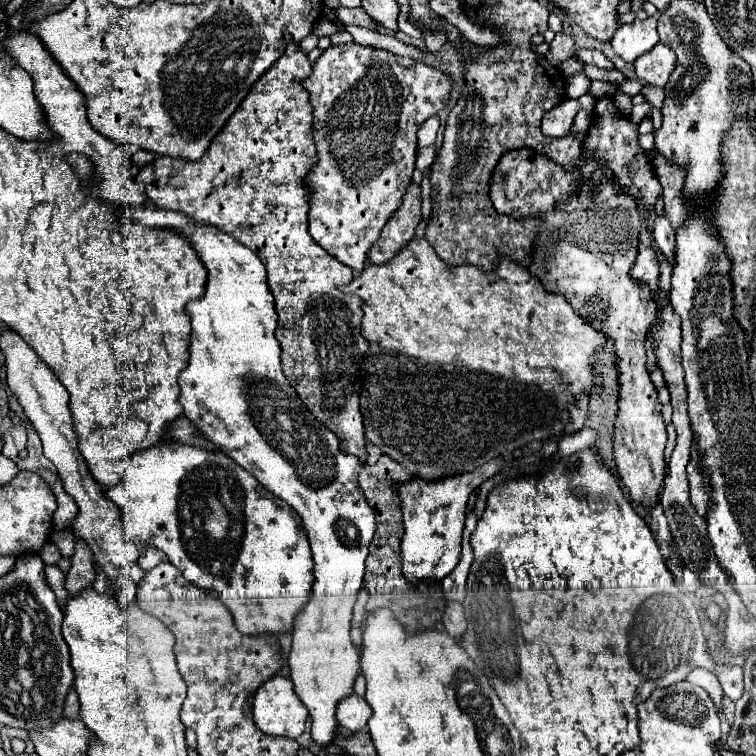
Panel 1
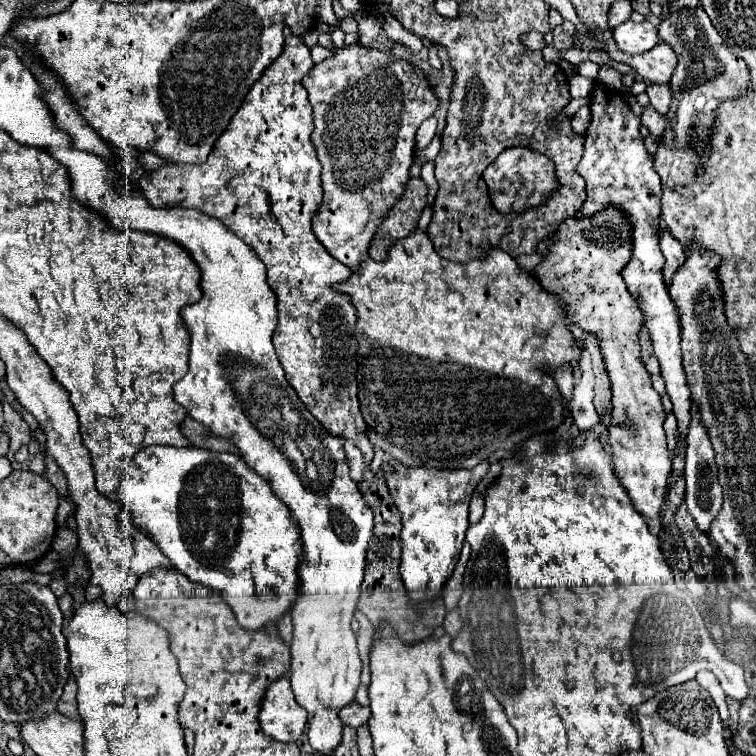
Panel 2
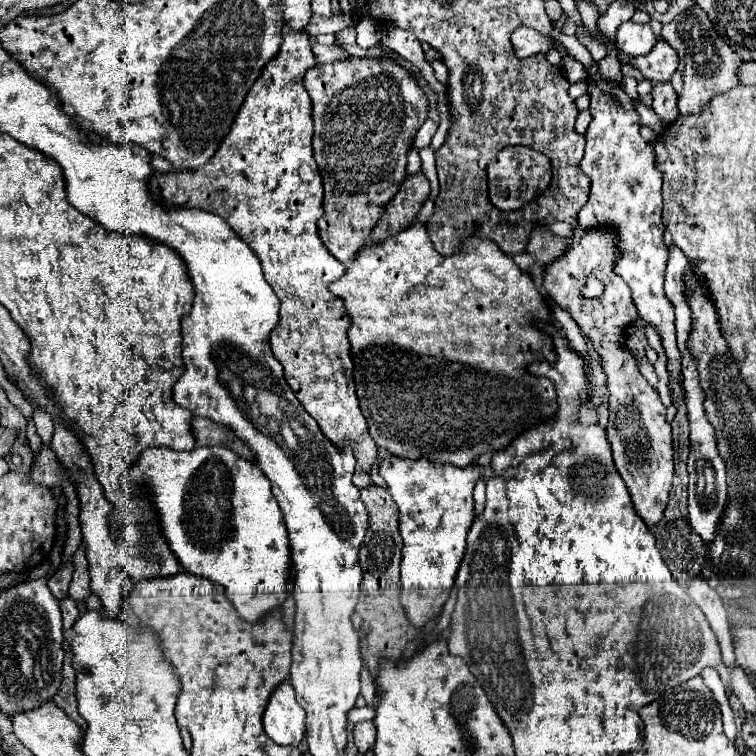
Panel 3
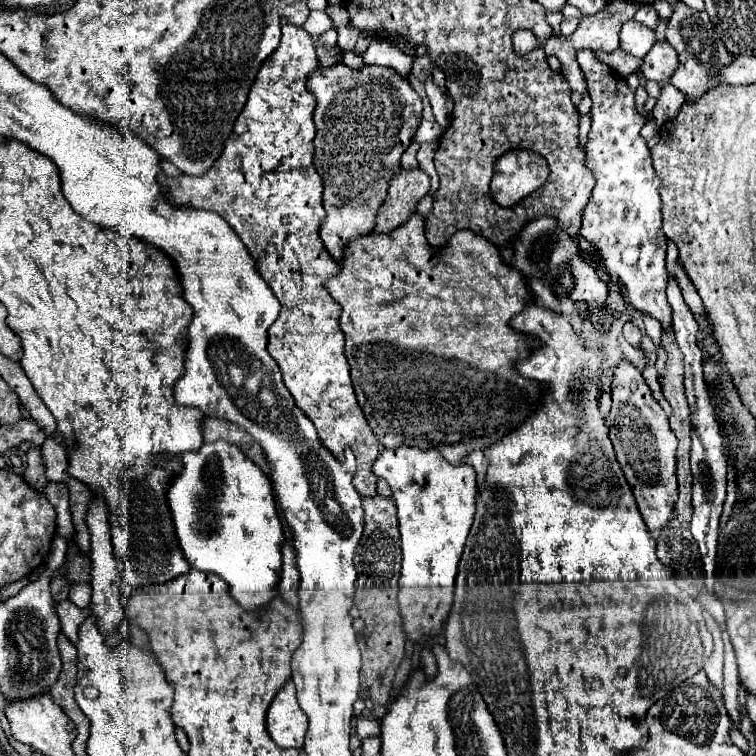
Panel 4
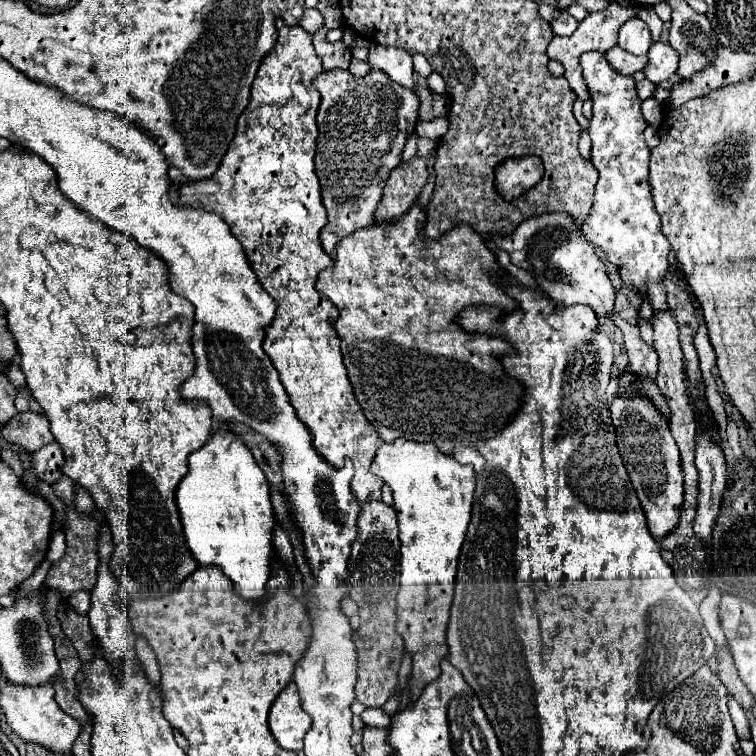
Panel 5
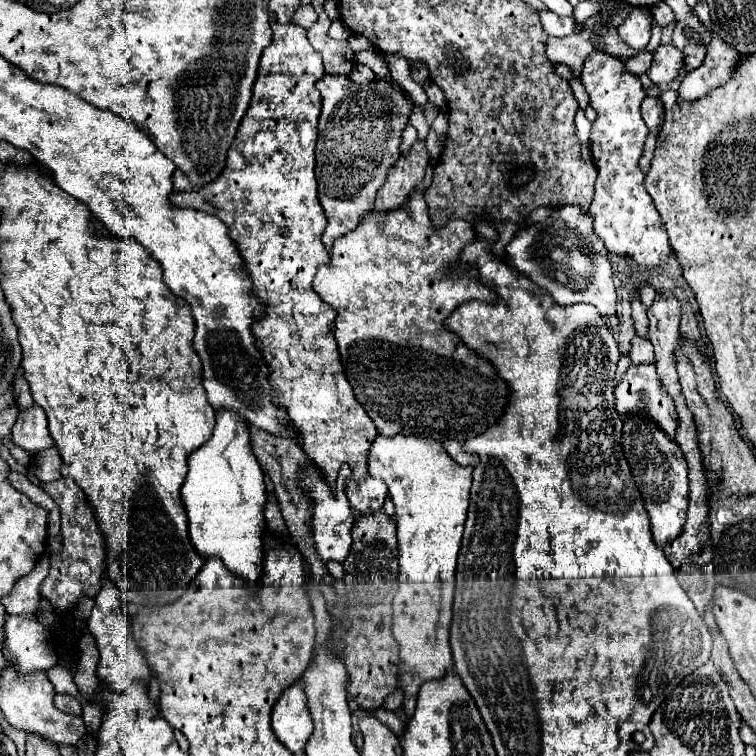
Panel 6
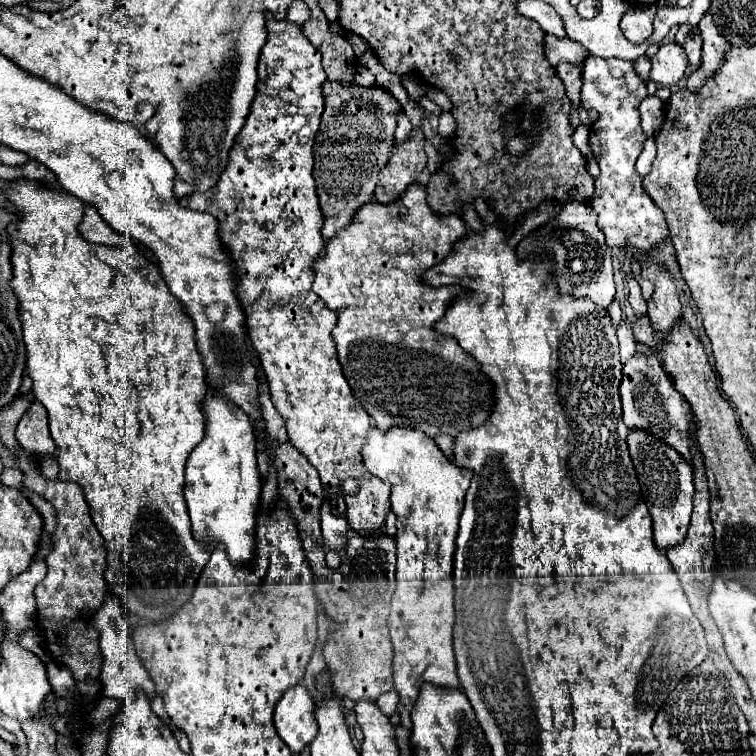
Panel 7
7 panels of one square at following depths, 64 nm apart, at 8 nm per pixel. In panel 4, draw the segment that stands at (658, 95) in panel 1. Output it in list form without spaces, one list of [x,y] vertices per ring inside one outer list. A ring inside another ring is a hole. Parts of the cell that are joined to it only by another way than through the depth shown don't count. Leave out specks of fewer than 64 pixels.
[[[666,84],[662,88],[662,94],[654,106],[654,120],[658,126],[662,126],[664,122],[668,122],[670,118],[674,118],[678,114],[678,108],[686,102],[686,94],[682,94],[678,88],[674,88],[672,84]]]

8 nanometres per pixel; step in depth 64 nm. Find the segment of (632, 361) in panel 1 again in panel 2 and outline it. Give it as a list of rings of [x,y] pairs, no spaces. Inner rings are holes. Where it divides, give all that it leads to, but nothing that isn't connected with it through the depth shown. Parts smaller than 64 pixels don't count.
[[[506,148],[486,170],[484,180],[488,184],[490,200],[498,212],[524,212],[542,204],[548,194],[558,186],[554,162],[532,148]],[[616,208],[590,218],[568,218],[554,234],[554,244],[550,244],[542,264],[536,268],[536,276],[546,292],[560,296],[572,324],[598,340],[612,388],[608,434],[614,472],[624,484],[634,508],[646,518],[658,518],[666,500],[668,478],[672,476],[672,456],[662,428],[666,416],[664,406],[660,394],[652,388],[640,356],[638,330],[644,316],[620,276],[620,270],[630,258],[632,240],[628,230],[626,216]]]

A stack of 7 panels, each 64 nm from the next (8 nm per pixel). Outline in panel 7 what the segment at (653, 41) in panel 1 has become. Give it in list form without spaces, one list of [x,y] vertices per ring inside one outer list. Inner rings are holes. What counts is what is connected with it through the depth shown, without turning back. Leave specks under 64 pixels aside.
[[[652,4],[652,6],[632,6],[622,16],[622,22],[620,22],[622,34],[634,44],[644,42],[652,34],[654,14],[656,14],[656,4]]]

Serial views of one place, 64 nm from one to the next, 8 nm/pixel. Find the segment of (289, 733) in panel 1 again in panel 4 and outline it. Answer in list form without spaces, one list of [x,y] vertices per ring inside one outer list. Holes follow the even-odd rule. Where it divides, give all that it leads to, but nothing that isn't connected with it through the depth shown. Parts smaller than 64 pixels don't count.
[[[288,680],[282,690],[274,696],[268,718],[266,718],[268,732],[272,740],[282,748],[296,748],[304,746],[304,736],[308,728],[308,716],[304,716],[302,708],[296,700],[296,688],[292,680]]]

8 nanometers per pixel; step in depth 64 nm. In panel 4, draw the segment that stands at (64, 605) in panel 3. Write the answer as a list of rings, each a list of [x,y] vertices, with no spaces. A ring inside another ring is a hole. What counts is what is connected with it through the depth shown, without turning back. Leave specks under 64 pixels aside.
[[[64,600],[56,606],[58,618],[60,618],[60,624],[62,624],[62,632],[68,636],[70,642],[78,642],[78,628],[80,628],[80,622],[84,622],[84,618],[90,616],[89,609],[80,609],[70,600]]]

